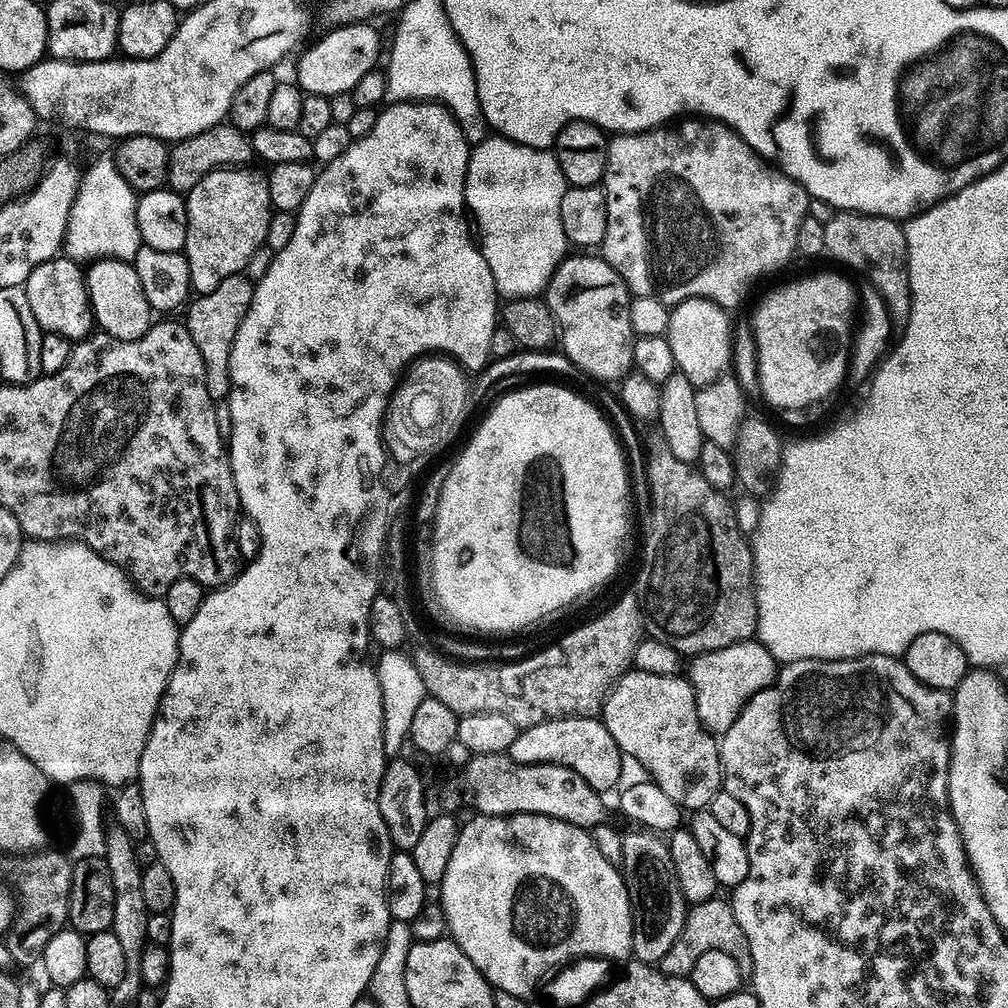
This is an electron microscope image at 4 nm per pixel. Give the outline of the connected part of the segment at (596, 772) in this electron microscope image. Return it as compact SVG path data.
M596 716L546 718L534 726L519 729L506 754L519 764L566 766L574 770L578 778L586 778L589 786L601 794L608 794L608 791L612 792L617 787L622 755L614 738L610 738L610 730L606 730L603 719Z

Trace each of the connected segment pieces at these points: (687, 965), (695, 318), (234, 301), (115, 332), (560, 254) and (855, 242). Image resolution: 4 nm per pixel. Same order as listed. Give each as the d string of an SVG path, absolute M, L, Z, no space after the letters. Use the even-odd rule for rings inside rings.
M713 898L694 904L689 907L688 915L684 918L684 925L674 938L674 946L662 954L659 969L665 976L691 977L694 970L694 962L702 958L710 950L722 950L722 954L730 954L734 962L738 962L741 981L748 982L752 979L752 959L750 958L750 946L746 942L746 934L742 934L742 926L738 926L738 918L734 918L734 910L727 899Z
M691 296L675 305L670 311L667 337L670 350L674 350L674 362L677 369L690 378L695 388L705 388L719 376L729 371L732 363L733 321L728 321L729 313L712 300L703 300Z
M241 274L222 278L214 290L199 293L187 305L186 323L190 330L190 338L194 338L194 346L198 346L198 354L202 354L206 390L210 390L213 402L224 402L228 399L230 382L230 350L234 346L234 334L238 334L238 326L242 326L242 318L246 318L246 310L250 310L254 284L247 275Z
M93 259L87 265L84 285L88 288L88 301L92 307L95 327L108 336L119 340L133 340L154 322L154 313L150 302L146 302L142 282L138 282L135 267L129 261Z
M488 134L480 144L475 145L468 153L468 169L466 170L466 186L464 187L464 202L471 219L474 221L474 228L478 236L478 247L486 258L486 266L490 266L490 274L494 274L497 293L504 298L519 298L521 296L536 296L543 293L547 282L554 274L554 270L565 256L569 255L570 245L566 234L562 230L562 194L570 185L564 181L562 170L556 161L555 151L546 148L531 148L522 146L518 142L508 140L499 134Z
M843 210L827 217L825 253L833 256L840 264L853 264L856 268L868 271L867 283L880 292L888 308L893 325L903 330L908 324L912 309L910 278L908 277L908 247L901 221L885 216L867 216L865 212L846 212Z

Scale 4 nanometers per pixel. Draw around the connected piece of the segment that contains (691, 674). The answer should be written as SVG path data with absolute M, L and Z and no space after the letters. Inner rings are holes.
M756 638L691 657L686 664L686 679L694 690L700 725L717 738L723 736L730 726L734 726L738 714L750 702L750 698L775 683L777 671L777 660Z

